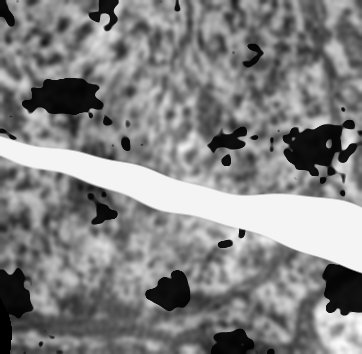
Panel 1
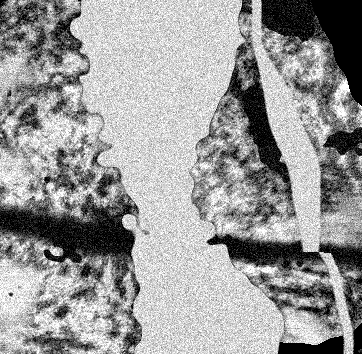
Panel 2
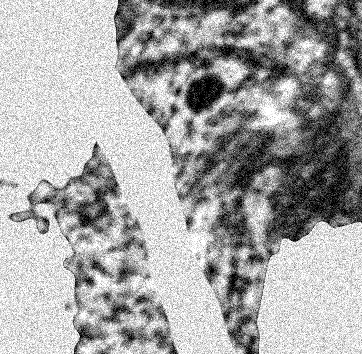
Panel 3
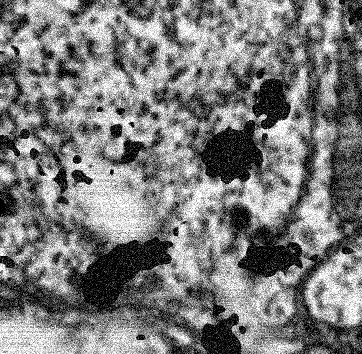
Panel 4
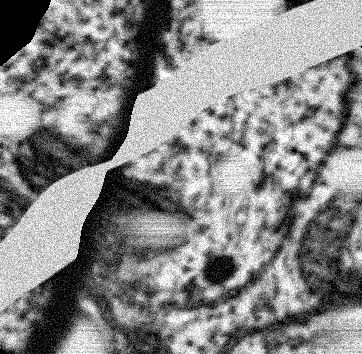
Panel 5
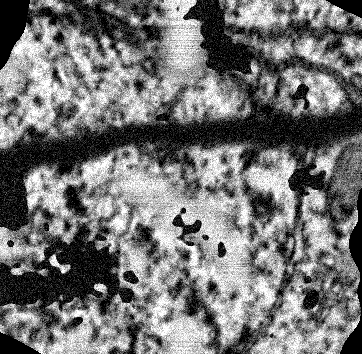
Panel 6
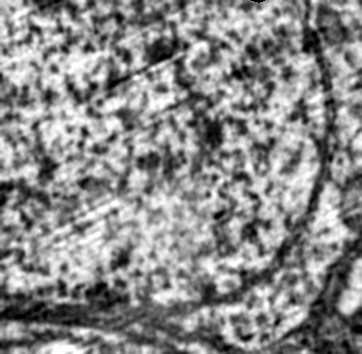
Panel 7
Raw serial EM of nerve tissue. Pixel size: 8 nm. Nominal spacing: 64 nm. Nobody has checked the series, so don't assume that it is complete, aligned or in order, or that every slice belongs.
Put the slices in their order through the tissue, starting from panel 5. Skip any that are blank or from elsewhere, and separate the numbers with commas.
5, 3, 4, 1, 2, 7, 6

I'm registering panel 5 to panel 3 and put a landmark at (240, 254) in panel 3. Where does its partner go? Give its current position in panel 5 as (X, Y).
(96, 116)

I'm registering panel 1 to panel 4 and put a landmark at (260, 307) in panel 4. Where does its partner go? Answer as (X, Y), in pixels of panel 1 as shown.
(245, 313)

